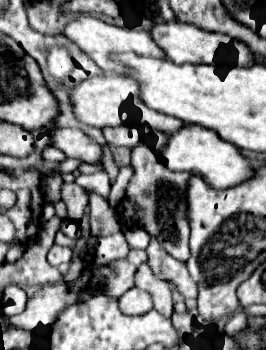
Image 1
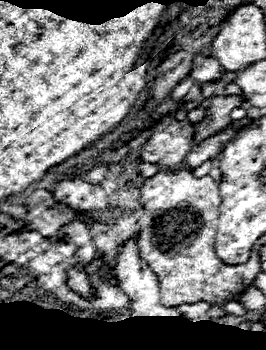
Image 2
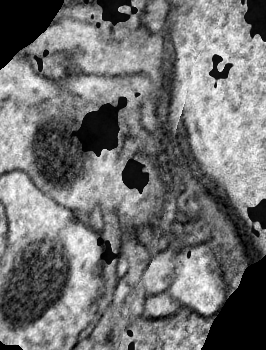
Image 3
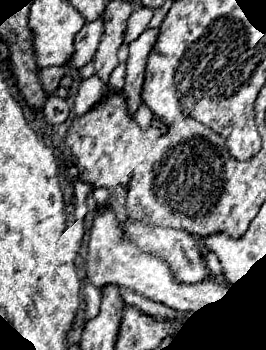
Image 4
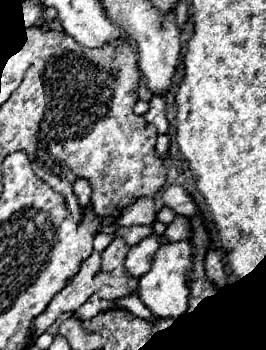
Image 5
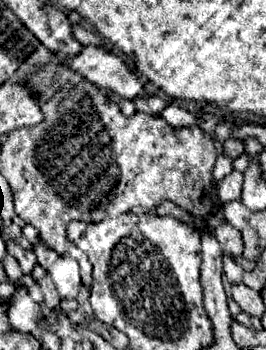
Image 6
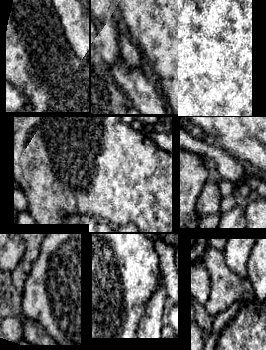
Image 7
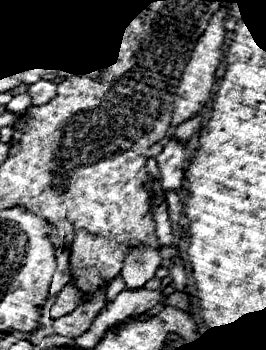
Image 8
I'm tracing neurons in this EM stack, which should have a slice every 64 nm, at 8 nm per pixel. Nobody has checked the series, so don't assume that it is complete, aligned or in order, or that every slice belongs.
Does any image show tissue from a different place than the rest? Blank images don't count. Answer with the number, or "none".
1

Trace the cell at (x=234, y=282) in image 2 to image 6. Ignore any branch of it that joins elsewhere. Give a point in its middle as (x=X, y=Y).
(x=85, y=163)

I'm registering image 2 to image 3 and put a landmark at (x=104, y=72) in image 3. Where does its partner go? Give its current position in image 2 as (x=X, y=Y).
(x=84, y=234)

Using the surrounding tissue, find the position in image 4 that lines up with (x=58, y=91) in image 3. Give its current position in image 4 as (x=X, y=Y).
(x=194, y=234)

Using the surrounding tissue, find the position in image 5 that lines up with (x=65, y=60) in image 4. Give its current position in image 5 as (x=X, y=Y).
(x=153, y=248)

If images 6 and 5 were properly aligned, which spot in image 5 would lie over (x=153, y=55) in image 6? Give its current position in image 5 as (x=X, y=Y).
(x=202, y=94)

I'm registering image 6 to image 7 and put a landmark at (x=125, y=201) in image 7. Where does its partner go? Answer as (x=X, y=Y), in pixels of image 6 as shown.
(x=153, y=184)

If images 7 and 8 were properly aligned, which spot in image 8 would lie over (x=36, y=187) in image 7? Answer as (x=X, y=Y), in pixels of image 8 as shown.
(x=18, y=154)

